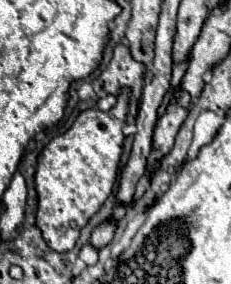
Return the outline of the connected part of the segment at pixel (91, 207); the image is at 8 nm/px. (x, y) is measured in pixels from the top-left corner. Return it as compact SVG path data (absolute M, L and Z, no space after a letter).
M128 90L118 96L118 104L108 112L102 112L98 108L84 110L64 134L54 136L42 148L34 174L34 188L38 196L36 224L50 250L72 250L80 236L80 230L100 210L100 206L112 192L124 148L122 126L126 122L126 110Z

